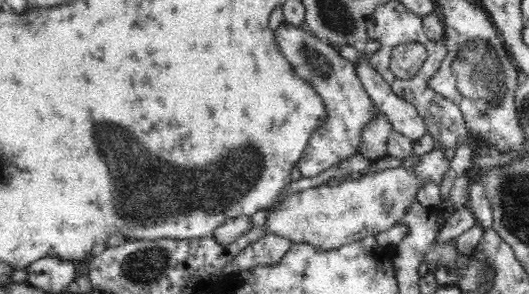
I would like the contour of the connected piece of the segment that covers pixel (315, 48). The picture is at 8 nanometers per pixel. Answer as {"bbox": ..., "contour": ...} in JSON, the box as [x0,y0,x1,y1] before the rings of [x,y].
{"bbox":[273,21,380,177],"contour":[[[285,21],[273,32],[280,51],[290,62],[292,68],[318,92],[328,114],[326,123],[315,129],[310,136],[307,148],[296,164],[301,177],[314,177],[329,167],[360,153],[360,135],[364,125],[375,113],[380,113],[368,96],[365,87],[355,72],[355,63],[344,59],[332,45],[322,44],[319,38],[310,36],[302,28],[287,24]]]}

